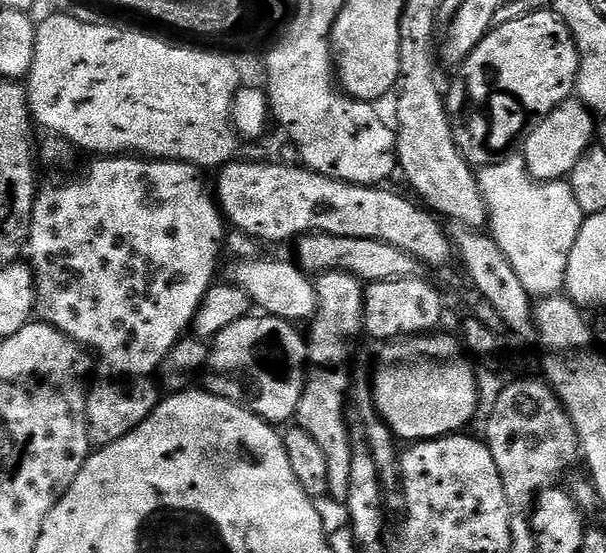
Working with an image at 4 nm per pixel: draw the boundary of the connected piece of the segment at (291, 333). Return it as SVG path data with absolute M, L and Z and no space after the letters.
M249 316L222 328L210 342L208 365L209 394L239 402L269 424L288 424L296 417L298 400L308 366L308 344L295 325L282 318Z

